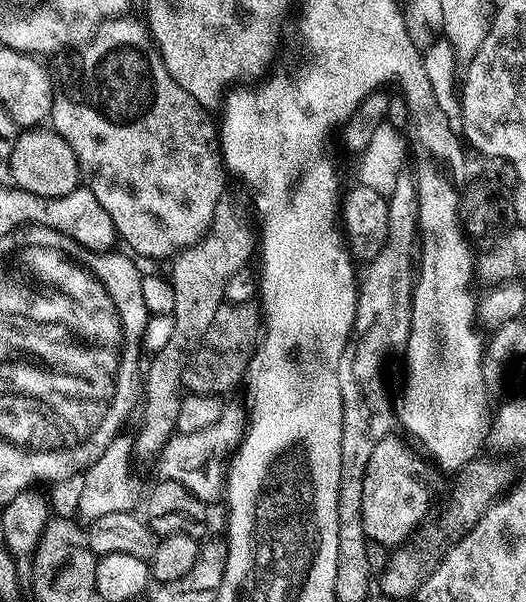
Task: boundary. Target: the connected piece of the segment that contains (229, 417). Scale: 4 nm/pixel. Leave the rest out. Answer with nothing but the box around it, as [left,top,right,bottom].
[156,405,247,504]

